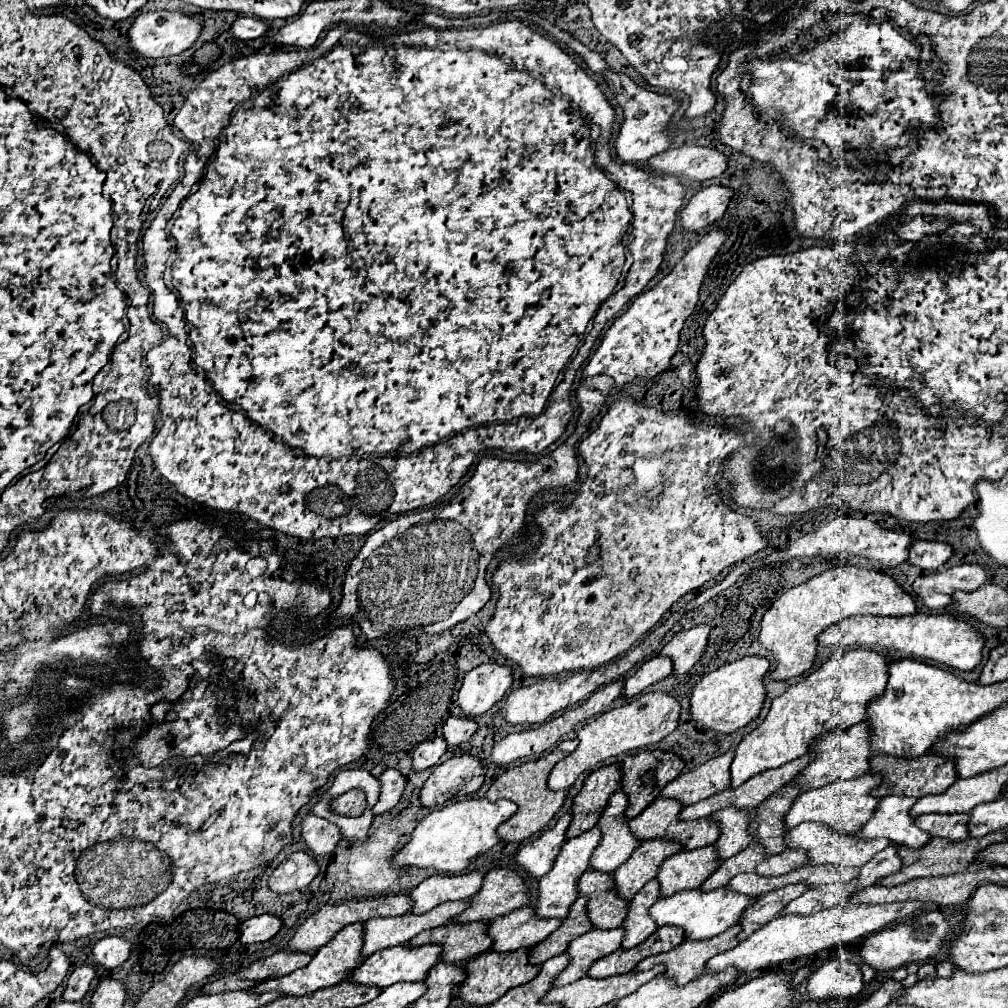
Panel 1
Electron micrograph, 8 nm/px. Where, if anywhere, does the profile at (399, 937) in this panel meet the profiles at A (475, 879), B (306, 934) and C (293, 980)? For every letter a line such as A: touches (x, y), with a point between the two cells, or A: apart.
A: touches (439, 904)
B: touches (387, 916)
C: touches (363, 941)

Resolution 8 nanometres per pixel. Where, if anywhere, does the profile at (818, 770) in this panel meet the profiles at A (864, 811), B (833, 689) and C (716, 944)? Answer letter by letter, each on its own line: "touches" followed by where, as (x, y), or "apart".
A: touches (835, 780)
B: touches (835, 729)
C: apart

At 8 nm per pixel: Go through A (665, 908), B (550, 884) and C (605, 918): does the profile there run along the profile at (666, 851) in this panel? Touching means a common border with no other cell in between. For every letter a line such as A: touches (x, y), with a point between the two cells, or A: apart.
A: apart
B: apart
C: touches (617, 889)

